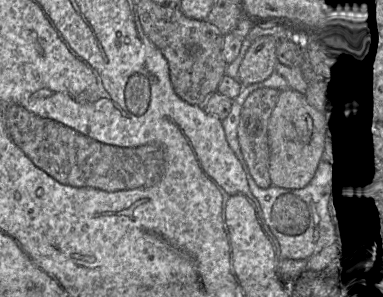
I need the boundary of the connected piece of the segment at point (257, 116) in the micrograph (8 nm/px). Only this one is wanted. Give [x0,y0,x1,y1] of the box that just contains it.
[237,88,280,188]

